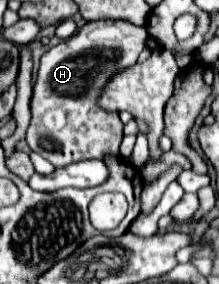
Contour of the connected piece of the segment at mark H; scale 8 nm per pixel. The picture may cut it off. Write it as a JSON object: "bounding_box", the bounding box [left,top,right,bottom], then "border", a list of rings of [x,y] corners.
{"bounding_box":[25,21,145,167],"border":[[[93,21],[67,41],[45,51],[39,65],[39,77],[33,87],[31,123],[25,137],[31,151],[39,153],[55,167],[65,167],[85,159],[105,159],[107,155],[133,165],[131,159],[125,159],[119,153],[123,139],[119,113],[101,111],[99,97],[115,73],[137,63],[145,39],[145,27],[137,27],[127,21]]]}

